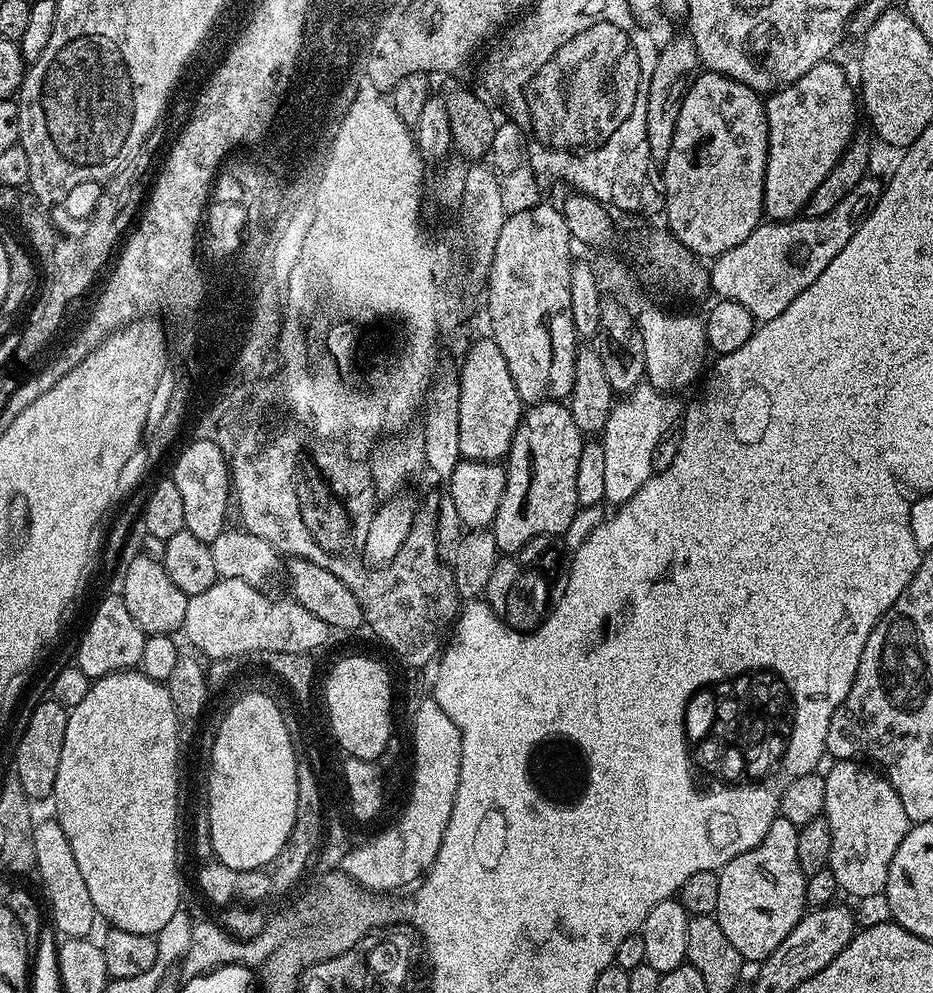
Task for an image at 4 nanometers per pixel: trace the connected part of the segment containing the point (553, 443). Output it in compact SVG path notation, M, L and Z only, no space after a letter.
M547 400L531 405L521 416L506 457L506 490L502 490L498 514L490 525L501 553L519 553L530 538L555 538L571 526L578 513L574 481L578 479L578 458L585 443L567 403Z

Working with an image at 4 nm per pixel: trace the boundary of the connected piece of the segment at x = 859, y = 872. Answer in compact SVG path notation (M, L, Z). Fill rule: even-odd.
M855 760L836 761L834 770L831 770L824 781L826 782L826 802L823 819L830 822L830 858L827 867L834 872L839 891L844 894L849 892L855 898L883 892L890 862L894 858L894 850L898 850L902 838L908 833L910 827L906 810L902 810L902 798L898 798L887 776Z

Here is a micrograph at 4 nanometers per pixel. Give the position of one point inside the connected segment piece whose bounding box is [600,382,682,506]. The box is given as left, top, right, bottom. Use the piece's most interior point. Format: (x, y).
(638, 420)

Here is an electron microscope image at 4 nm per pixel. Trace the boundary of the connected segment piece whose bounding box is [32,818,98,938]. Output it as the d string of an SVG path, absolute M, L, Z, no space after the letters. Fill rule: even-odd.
M48 818L35 825L32 829L34 838L34 872L40 875L44 883L44 892L48 895L48 904L52 907L50 920L57 933L64 938L88 938L93 935L92 927L98 924L96 907L90 902L90 894L86 891L86 881L78 870L78 861L70 850L70 841L62 831L56 819Z

